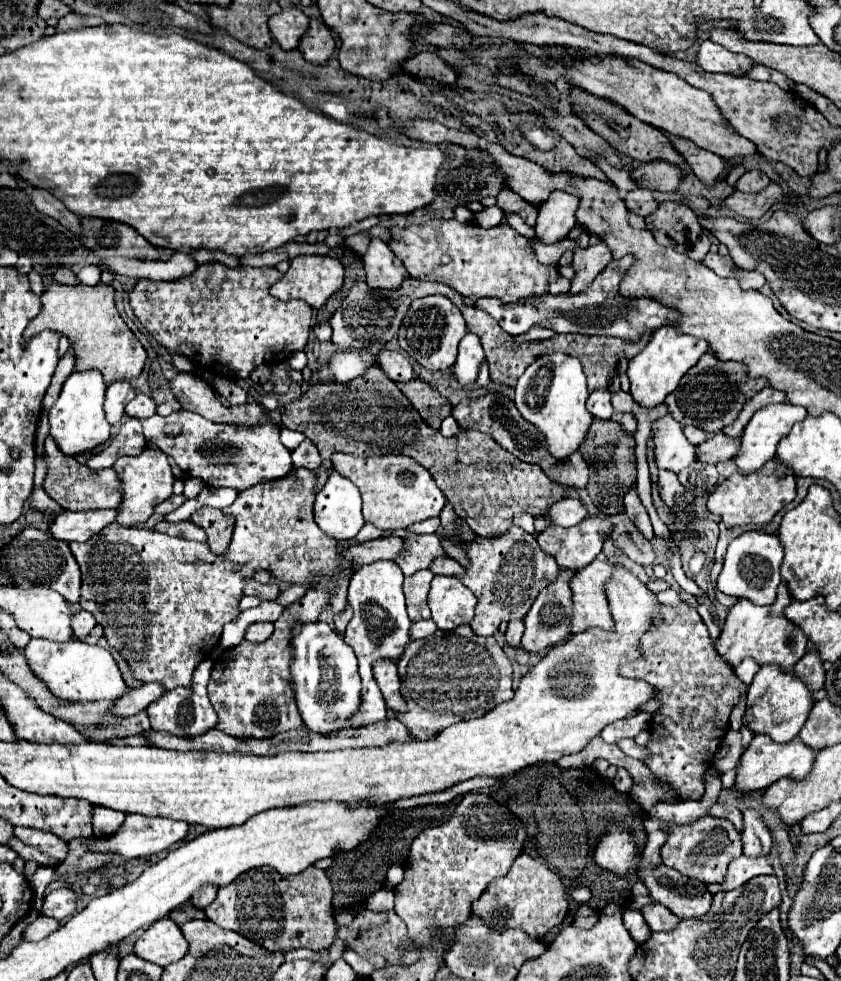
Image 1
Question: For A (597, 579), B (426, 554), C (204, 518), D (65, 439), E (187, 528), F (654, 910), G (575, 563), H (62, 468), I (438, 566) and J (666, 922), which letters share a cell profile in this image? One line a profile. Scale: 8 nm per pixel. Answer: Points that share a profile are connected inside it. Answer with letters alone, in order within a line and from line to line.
A
B
C
D
E
F J
G
H
I

